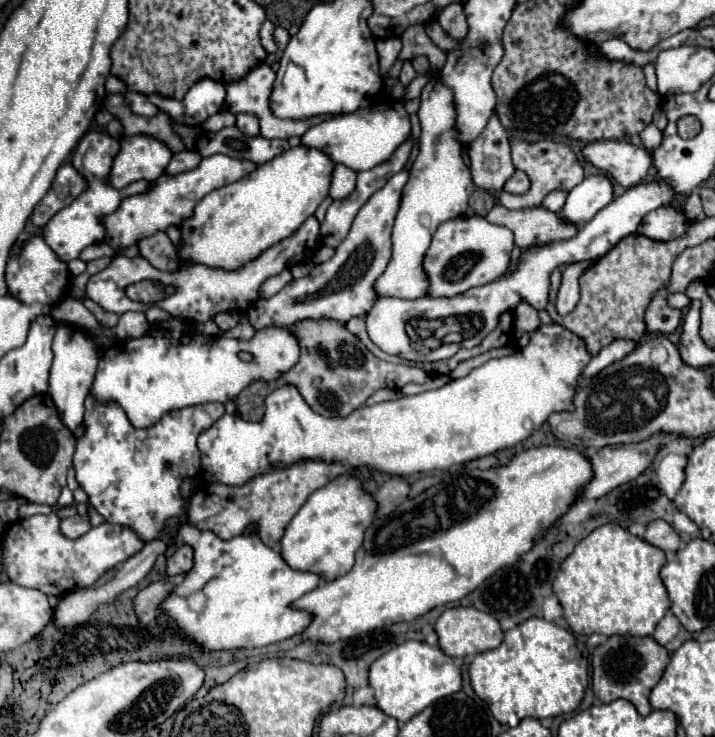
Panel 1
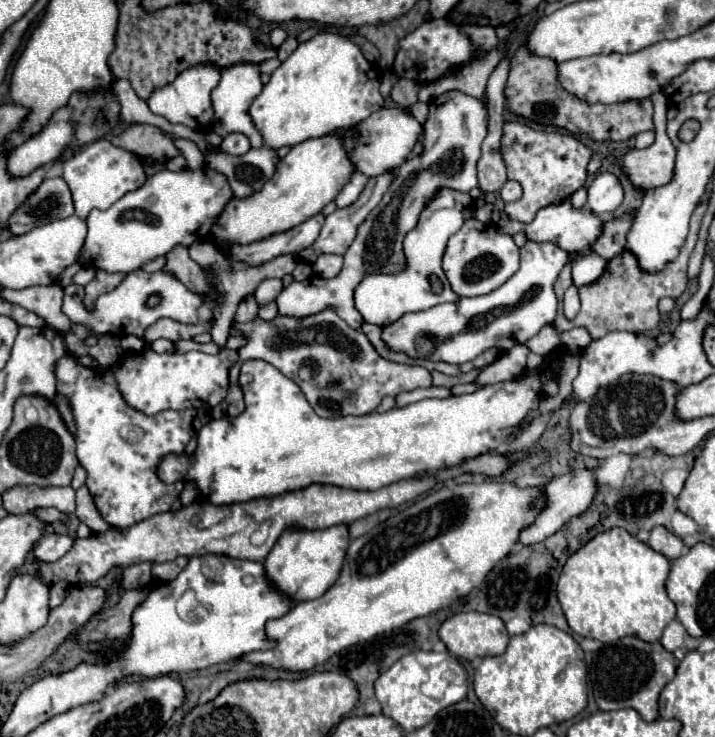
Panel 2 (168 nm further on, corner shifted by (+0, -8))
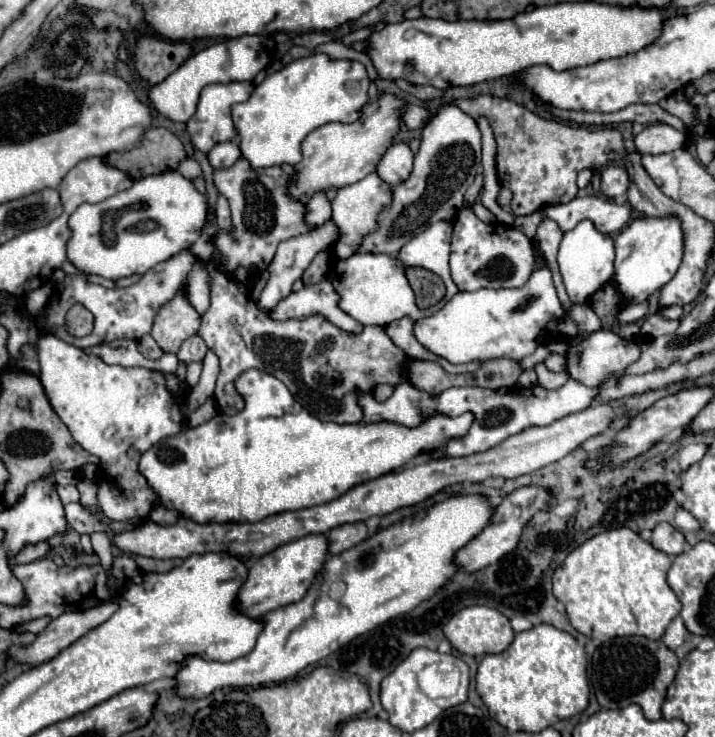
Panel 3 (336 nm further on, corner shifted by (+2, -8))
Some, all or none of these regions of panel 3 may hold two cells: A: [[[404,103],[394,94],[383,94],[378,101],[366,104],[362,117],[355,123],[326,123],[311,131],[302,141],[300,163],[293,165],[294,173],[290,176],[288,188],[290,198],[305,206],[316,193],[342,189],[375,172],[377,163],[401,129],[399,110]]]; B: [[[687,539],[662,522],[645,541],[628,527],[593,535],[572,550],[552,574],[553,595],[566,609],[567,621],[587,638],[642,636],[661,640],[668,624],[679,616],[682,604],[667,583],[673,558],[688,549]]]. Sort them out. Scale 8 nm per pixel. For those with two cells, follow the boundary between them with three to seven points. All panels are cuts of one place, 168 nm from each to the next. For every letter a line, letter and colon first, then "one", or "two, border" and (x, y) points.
A: one
B: two, border (649, 540), (655, 548), (666, 552), (672, 558)

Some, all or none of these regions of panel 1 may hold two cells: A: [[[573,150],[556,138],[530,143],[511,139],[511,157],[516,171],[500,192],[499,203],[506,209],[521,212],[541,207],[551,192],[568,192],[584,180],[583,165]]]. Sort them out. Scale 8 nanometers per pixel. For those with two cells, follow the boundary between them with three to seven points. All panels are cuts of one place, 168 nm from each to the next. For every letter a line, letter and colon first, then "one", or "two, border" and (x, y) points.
A: two, border (516, 170), (522, 170), (527, 175), (530, 186), (521, 194), (502, 190)

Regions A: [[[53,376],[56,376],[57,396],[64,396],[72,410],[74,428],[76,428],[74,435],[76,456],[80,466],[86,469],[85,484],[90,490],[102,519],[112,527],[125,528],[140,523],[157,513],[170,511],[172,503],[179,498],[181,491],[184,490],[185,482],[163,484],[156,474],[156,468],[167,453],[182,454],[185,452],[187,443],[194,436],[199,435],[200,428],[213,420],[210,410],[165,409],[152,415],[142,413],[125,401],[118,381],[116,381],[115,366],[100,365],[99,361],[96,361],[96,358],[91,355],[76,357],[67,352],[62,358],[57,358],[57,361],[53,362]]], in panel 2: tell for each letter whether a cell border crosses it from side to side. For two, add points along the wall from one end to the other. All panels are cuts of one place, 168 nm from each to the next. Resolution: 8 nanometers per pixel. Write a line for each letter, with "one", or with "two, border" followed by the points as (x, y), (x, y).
A: one

